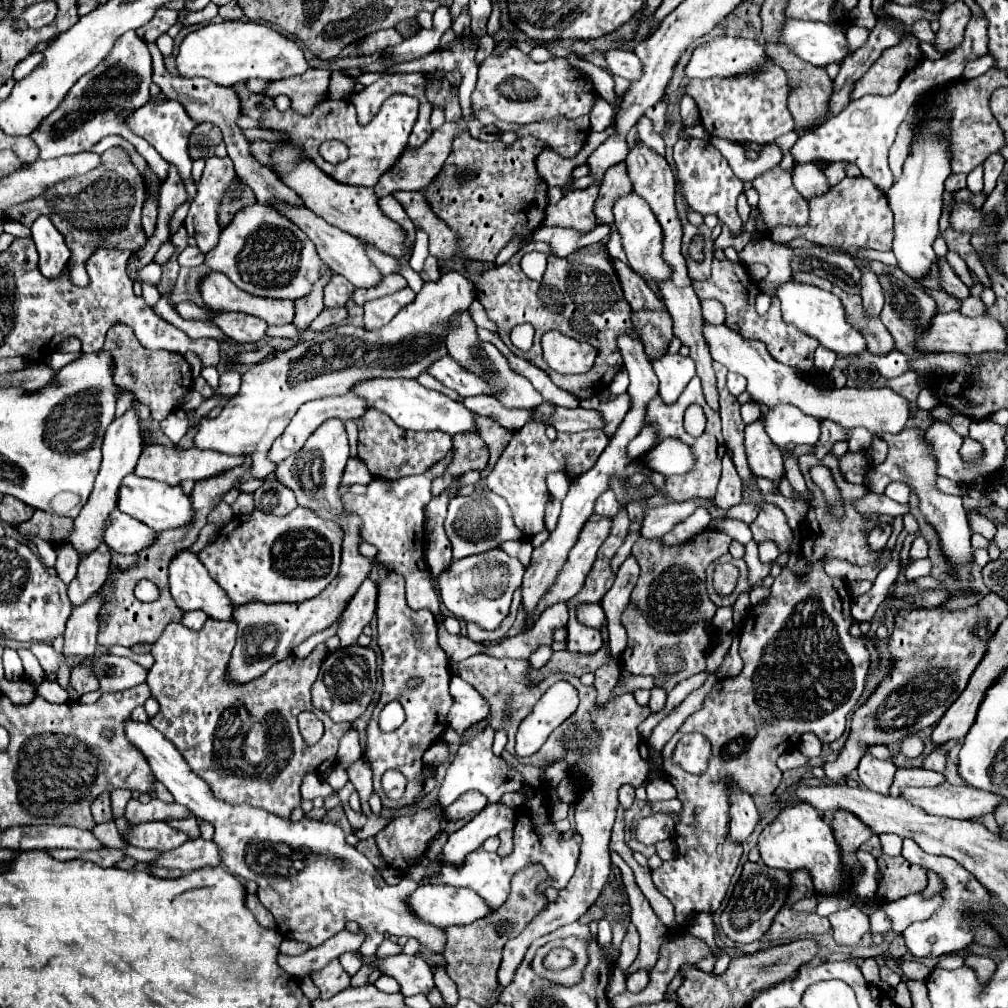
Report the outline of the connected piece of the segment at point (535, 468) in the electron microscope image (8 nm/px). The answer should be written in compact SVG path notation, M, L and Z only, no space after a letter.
M531 423L519 429L513 435L511 443L501 453L499 461L495 463L493 471L487 475L487 487L503 497L511 507L511 515L515 525L527 535L533 537L535 533L545 529L545 505L549 501L549 491L545 479L553 471L561 471L569 477L579 477L595 465L597 457L607 447L607 435L601 429L595 431L581 431L581 433L557 433L555 441L549 441L545 427L541 423Z

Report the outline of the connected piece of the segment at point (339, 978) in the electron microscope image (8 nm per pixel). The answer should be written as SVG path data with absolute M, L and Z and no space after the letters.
M337 959L319 971L311 971L311 975L315 975L313 979L321 991L321 999L329 999L349 987L349 975L343 971L343 967L339 965Z

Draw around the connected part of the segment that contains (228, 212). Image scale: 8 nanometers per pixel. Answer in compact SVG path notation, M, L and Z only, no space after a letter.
M239 179L233 181L233 185L227 189L227 193L219 201L219 209L217 209L219 227L225 229L241 209L245 209L247 205L253 205L253 203L255 203L255 193L243 181L239 181Z

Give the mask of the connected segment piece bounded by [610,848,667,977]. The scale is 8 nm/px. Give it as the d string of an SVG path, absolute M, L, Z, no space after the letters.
M611 848L610 856L612 864L621 869L623 885L625 885L625 891L629 895L629 905L631 905L629 919L635 923L635 927L637 927L637 931L641 935L641 951L639 951L639 957L637 957L639 967L635 967L631 963L631 967L625 971L625 975L629 977L637 969L645 969L650 974L651 967L655 965L655 961L659 957L659 947L661 947L661 943L663 943L663 939L667 935L667 929L659 921L659 917L653 913L651 905L647 905L647 899L643 897L643 893L639 893L639 887L635 885L631 867Z

